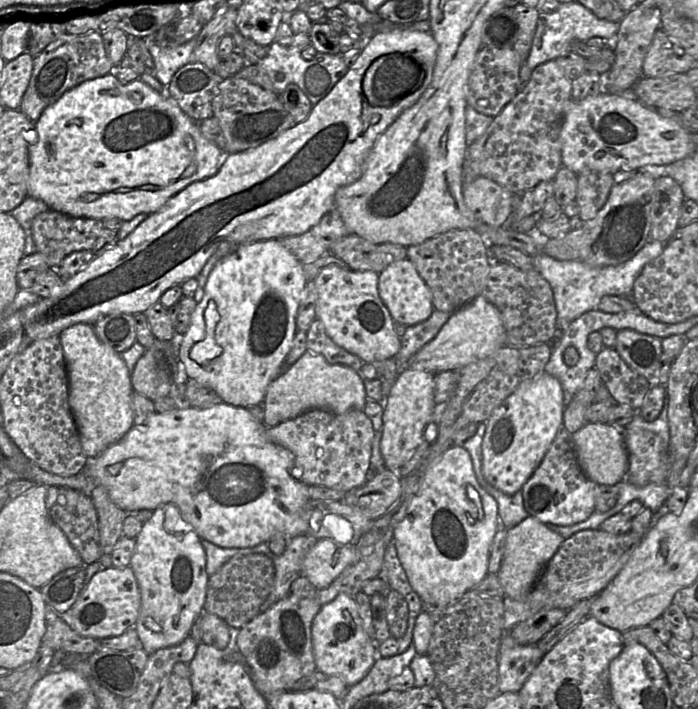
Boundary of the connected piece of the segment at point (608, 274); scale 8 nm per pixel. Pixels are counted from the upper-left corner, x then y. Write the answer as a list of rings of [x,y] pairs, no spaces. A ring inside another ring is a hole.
[[[650,239],[631,259],[612,266],[595,267],[582,260],[556,260],[543,252],[533,256],[535,269],[550,284],[557,310],[557,336],[558,332],[565,332],[572,321],[582,314],[598,310],[598,305],[604,296],[631,297],[636,278],[644,266],[657,258],[664,249],[664,243]]]

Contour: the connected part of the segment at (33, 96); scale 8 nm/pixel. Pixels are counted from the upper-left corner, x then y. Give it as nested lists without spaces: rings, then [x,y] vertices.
[[[98,31],[85,35],[65,33],[35,56],[32,75],[19,110],[30,120],[36,122],[43,110],[55,103],[66,91],[85,81],[109,74],[113,64],[106,54],[101,35]]]

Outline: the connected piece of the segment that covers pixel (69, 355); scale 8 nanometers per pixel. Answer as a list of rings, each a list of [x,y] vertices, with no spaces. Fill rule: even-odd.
[[[78,323],[59,334],[68,378],[68,403],[87,458],[101,455],[132,428],[132,383],[121,355],[101,342],[93,325]]]

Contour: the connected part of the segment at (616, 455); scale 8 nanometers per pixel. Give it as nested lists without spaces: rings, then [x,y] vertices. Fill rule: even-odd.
[[[587,422],[571,437],[578,464],[591,481],[599,485],[618,485],[626,480],[628,452],[624,443],[623,429],[610,423]]]

